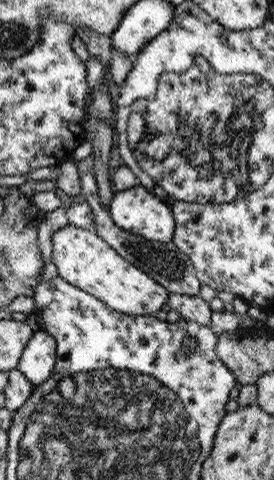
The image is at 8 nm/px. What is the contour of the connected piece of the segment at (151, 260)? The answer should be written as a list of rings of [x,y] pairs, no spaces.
[[[93,167],[81,177],[80,195],[85,199],[87,205],[93,208],[93,215],[95,215],[93,230],[99,237],[102,237],[103,240],[113,247],[124,260],[142,269],[143,272],[147,273],[155,281],[158,281],[170,293],[199,296],[199,289],[201,289],[202,283],[196,276],[196,271],[189,256],[185,255],[173,241],[167,241],[167,243],[149,241],[140,235],[135,235],[115,225],[110,214],[110,208],[101,205],[99,190],[97,190],[97,178],[95,177],[95,172],[93,172]]]

